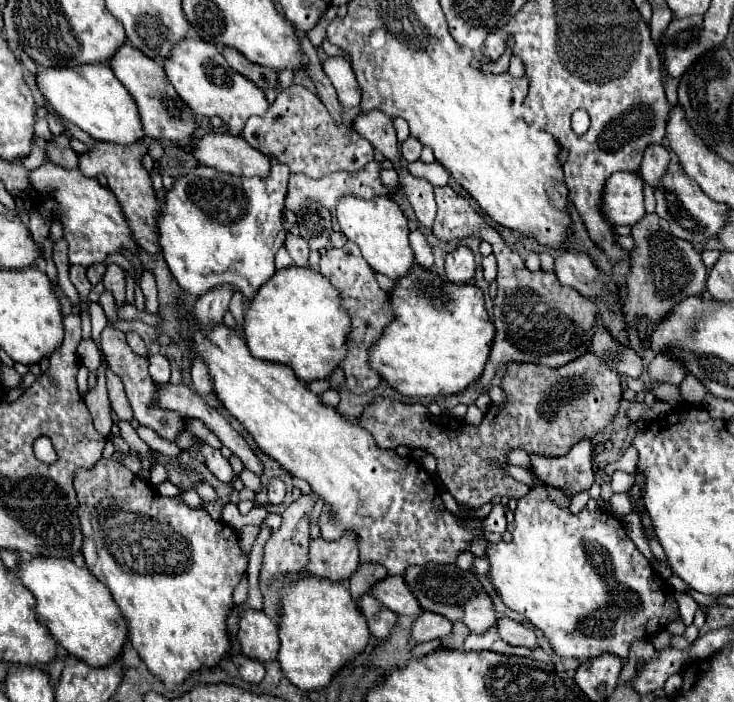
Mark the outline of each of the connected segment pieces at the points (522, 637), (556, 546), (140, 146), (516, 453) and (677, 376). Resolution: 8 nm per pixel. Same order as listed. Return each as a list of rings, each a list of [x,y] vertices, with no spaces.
[[[500,616],[496,622],[496,630],[500,634],[500,638],[512,646],[528,646],[528,648],[536,648],[538,646],[538,638],[534,634],[534,630],[526,628],[524,624],[518,624],[506,616]]]
[[[538,476],[536,480],[538,486],[530,488],[530,492],[518,500],[512,540],[488,542],[486,560],[490,564],[490,582],[508,608],[526,616],[538,630],[544,632],[560,658],[594,658],[604,652],[612,652],[626,660],[634,640],[652,638],[656,632],[664,630],[678,608],[676,598],[672,596],[668,582],[656,578],[650,562],[628,538],[616,516],[602,508],[594,512],[584,508],[578,514],[572,514],[548,496],[546,484]]]
[[[140,138],[128,146],[124,144],[114,144],[114,142],[94,142],[86,152],[78,156],[78,170],[84,176],[98,176],[104,174],[108,178],[108,188],[116,196],[124,218],[128,226],[132,228],[132,236],[136,244],[146,250],[150,256],[154,256],[160,246],[158,246],[158,232],[156,232],[156,218],[158,218],[158,204],[156,196],[152,190],[152,180],[150,174],[142,166],[142,158],[148,154],[150,148],[150,138]]]
[[[522,449],[511,450],[507,456],[509,465],[522,466],[523,468],[532,468],[529,455]]]
[[[656,356],[654,362],[648,366],[648,378],[660,384],[674,384],[678,386],[684,380],[684,372],[680,372],[680,364],[668,360],[666,356]]]

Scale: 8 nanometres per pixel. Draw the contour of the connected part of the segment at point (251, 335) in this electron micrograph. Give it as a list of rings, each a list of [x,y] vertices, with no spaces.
[[[300,266],[278,270],[260,288],[256,296],[246,302],[244,324],[242,324],[246,344],[254,358],[286,364],[294,370],[296,378],[300,378],[302,382],[326,378],[340,364],[340,360],[344,358],[344,336],[348,334],[348,328],[350,328],[350,320],[346,312],[340,312],[340,298],[336,294],[336,288],[318,270],[300,268]]]

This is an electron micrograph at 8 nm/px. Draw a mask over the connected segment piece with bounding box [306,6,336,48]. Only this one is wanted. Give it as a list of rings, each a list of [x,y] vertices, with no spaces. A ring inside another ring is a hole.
[[[330,6],[328,10],[326,10],[326,14],[318,20],[318,24],[312,28],[312,30],[308,30],[308,38],[310,38],[310,42],[318,48],[320,46],[320,42],[326,38],[326,26],[332,22],[336,18],[336,8],[334,6]]]

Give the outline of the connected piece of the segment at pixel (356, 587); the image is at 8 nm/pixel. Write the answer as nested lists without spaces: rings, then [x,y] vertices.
[[[366,562],[366,564],[360,564],[360,568],[350,576],[350,594],[354,596],[354,600],[362,594],[366,594],[366,590],[382,580],[386,576],[386,568],[382,564],[374,564],[374,562]]]

